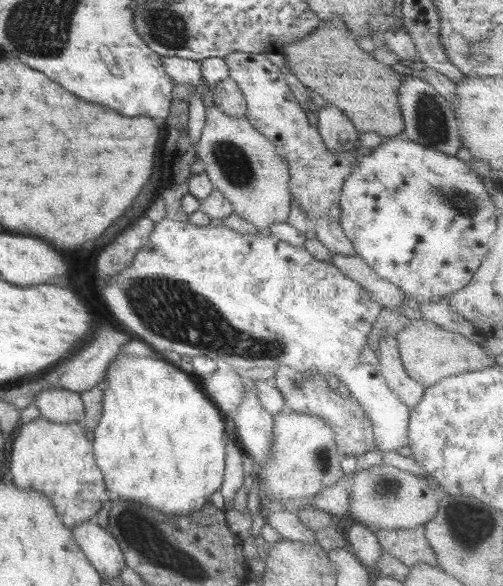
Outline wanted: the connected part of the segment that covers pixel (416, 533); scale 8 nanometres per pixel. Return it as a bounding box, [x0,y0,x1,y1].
[375,524,440,568]

